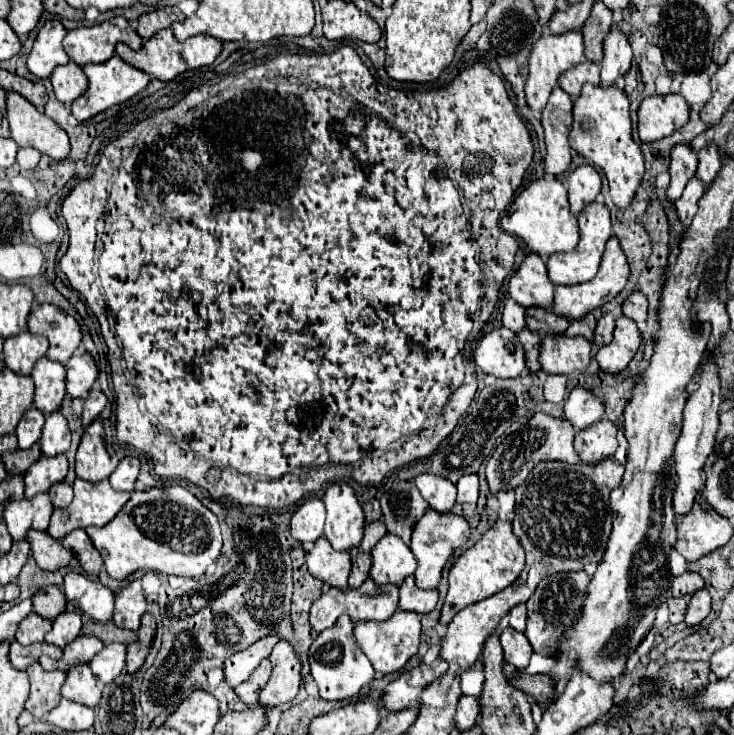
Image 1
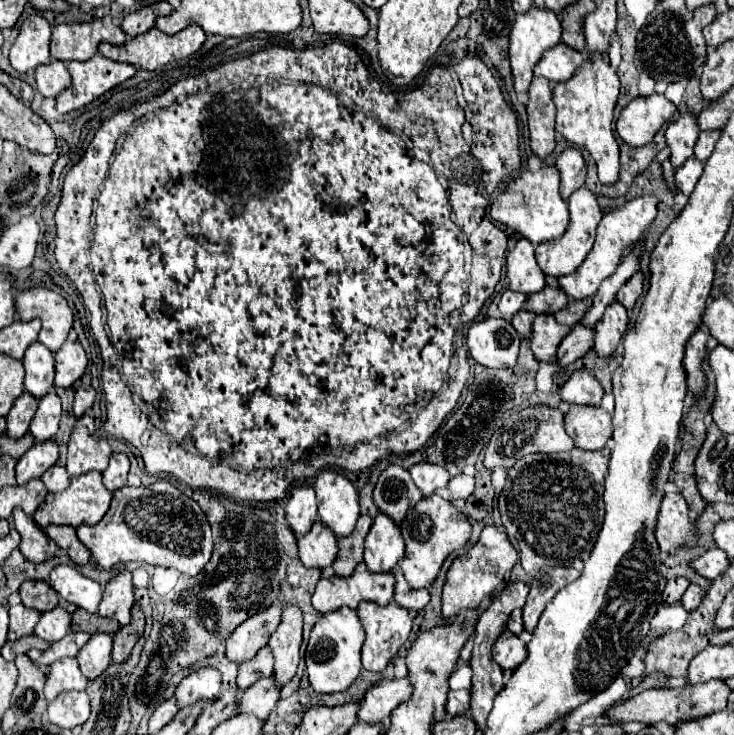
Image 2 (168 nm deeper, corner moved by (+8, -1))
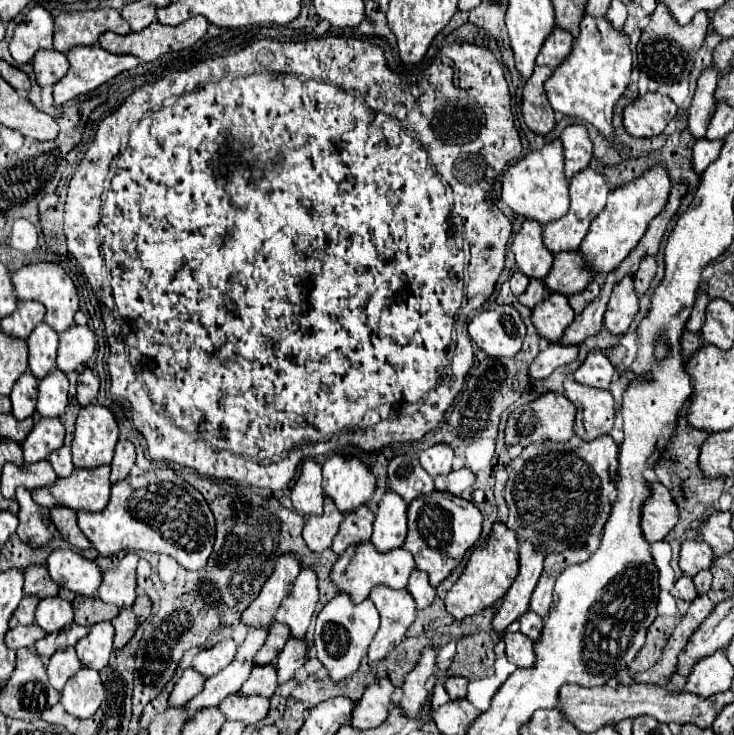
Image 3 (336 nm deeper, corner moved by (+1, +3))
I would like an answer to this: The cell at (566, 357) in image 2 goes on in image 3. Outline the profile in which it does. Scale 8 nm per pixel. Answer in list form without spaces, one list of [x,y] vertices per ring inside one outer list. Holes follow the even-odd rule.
[[[550,344],[546,350],[542,350],[536,360],[530,364],[528,368],[528,378],[530,382],[534,380],[542,380],[542,378],[548,378],[554,368],[558,366],[564,366],[564,364],[570,364],[574,362],[578,356],[578,346],[560,346],[560,344]]]

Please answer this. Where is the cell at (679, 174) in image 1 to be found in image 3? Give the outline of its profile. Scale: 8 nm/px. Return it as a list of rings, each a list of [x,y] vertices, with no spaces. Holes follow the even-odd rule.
[[[714,66],[704,68],[698,78],[698,88],[692,98],[692,104],[688,108],[688,128],[696,140],[706,136],[706,126],[716,110],[716,98],[714,98],[716,82],[718,82],[718,70],[714,70]]]

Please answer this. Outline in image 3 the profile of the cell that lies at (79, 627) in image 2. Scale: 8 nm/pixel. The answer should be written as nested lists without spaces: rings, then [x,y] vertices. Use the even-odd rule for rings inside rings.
[[[76,596],[72,608],[74,608],[74,622],[80,626],[92,626],[100,620],[112,620],[120,612],[118,606],[106,604],[98,600],[98,596],[94,596],[94,600],[88,600],[88,596]]]

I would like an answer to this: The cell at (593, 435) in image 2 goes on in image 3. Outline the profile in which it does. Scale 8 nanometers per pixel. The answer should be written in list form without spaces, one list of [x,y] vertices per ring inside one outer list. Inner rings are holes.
[[[566,378],[564,394],[578,406],[574,432],[582,440],[594,440],[602,434],[610,434],[614,426],[614,400],[608,390],[590,388]]]

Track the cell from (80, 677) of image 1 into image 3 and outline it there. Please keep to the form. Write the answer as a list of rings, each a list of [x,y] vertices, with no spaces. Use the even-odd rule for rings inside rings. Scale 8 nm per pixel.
[[[64,648],[64,650],[54,652],[54,656],[50,656],[50,664],[46,666],[46,672],[48,672],[50,684],[56,690],[62,690],[66,680],[74,676],[78,668],[82,668],[82,662],[78,660],[74,648]]]

